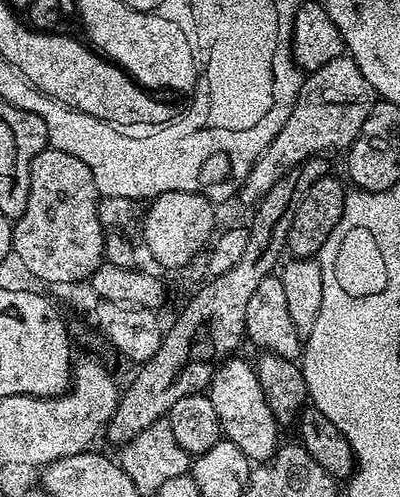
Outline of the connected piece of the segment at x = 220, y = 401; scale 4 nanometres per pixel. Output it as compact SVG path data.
M233 356L227 362L220 363L216 367L216 375L208 385L206 393L208 399L214 404L214 412L218 412L220 428L227 441L238 444L238 448L242 448L244 455L256 464L276 455L278 423L270 412L270 404L266 404L262 384L251 361L243 362L240 356Z

